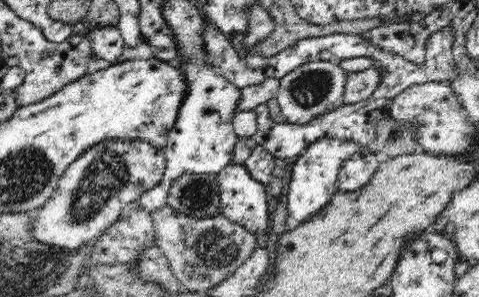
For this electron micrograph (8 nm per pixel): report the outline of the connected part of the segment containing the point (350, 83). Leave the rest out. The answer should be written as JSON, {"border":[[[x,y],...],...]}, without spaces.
{"border":[[[376,66],[348,73],[345,82],[344,105],[355,104],[370,98],[379,87],[384,73],[385,68]]]}

